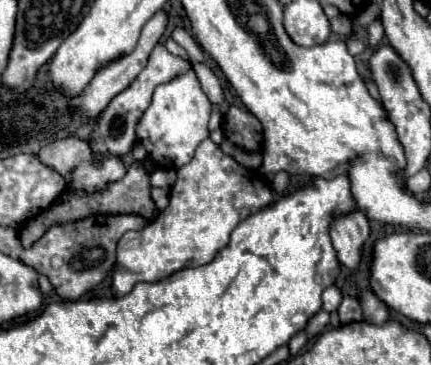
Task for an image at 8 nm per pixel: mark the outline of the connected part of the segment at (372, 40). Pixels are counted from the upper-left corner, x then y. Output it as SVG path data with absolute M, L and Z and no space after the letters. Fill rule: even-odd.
M376 21L376 23L372 23L372 25L366 27L366 33L368 33L368 45L376 47L380 43L380 37L384 35L384 29L382 29L380 21Z

